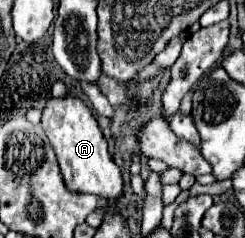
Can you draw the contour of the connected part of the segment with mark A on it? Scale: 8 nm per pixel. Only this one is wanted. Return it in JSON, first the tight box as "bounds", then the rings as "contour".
{"bounds":[41,94,123,202],"contour":[[[67,94],[63,100],[49,98],[43,108],[41,126],[57,154],[59,168],[69,192],[95,194],[111,202],[119,202],[123,198],[121,170],[109,154],[107,142],[97,126],[97,120],[93,118],[91,108],[81,98],[77,98],[75,94]]]}

